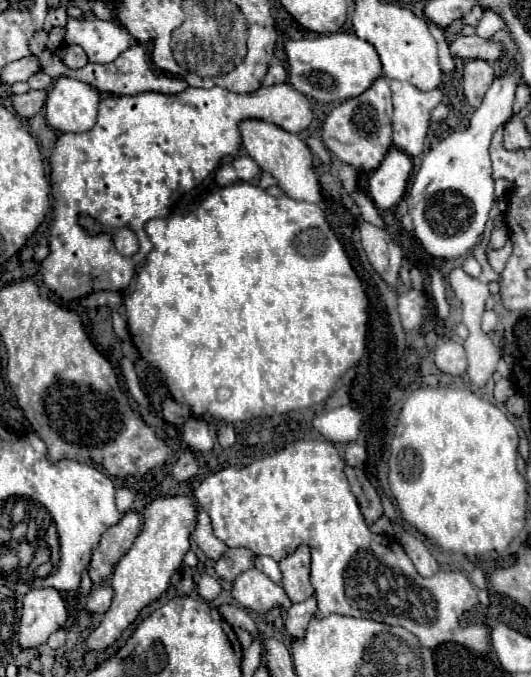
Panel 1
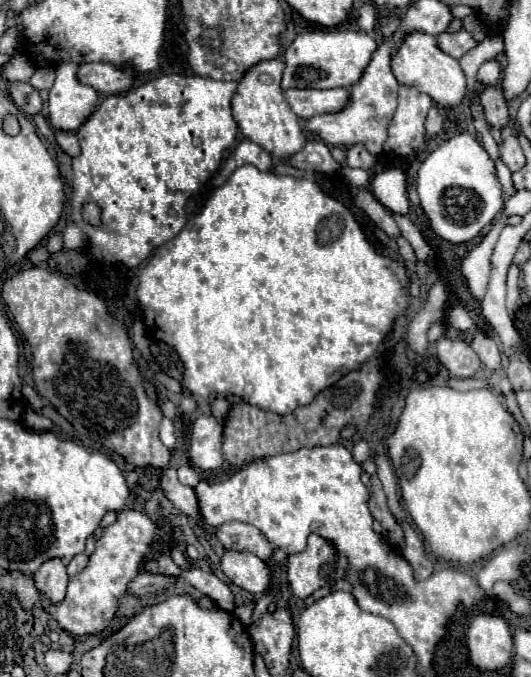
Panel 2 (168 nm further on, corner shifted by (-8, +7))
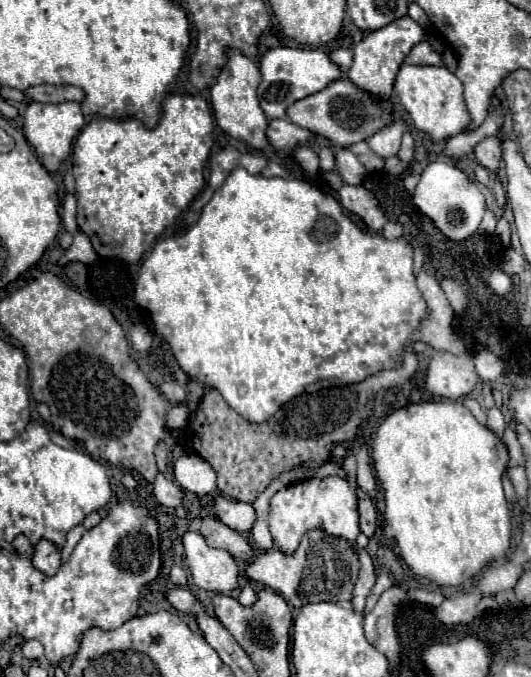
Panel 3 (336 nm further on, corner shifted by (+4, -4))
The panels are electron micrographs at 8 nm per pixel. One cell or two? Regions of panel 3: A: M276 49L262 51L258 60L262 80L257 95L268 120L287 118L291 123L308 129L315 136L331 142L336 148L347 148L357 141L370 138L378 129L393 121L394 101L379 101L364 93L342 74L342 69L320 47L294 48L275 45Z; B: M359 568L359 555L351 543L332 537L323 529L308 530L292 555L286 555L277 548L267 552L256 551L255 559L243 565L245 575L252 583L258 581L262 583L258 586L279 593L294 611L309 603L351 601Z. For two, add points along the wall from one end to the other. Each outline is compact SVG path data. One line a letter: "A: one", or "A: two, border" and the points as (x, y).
A: two, border (343, 77), (330, 82), (317, 92), (296, 100), (284, 111), (285, 117)
B: one

